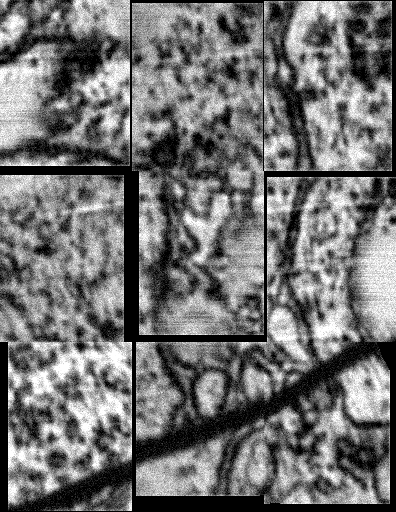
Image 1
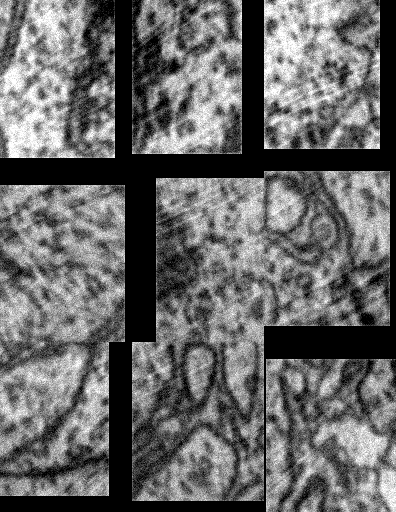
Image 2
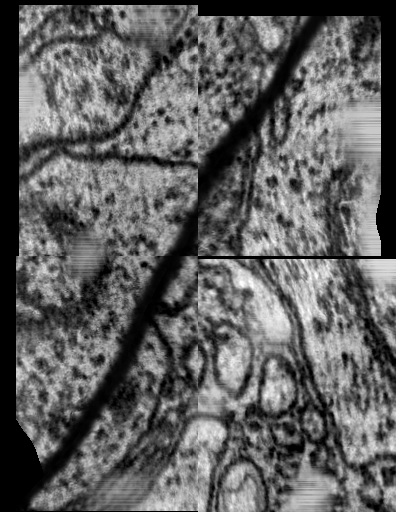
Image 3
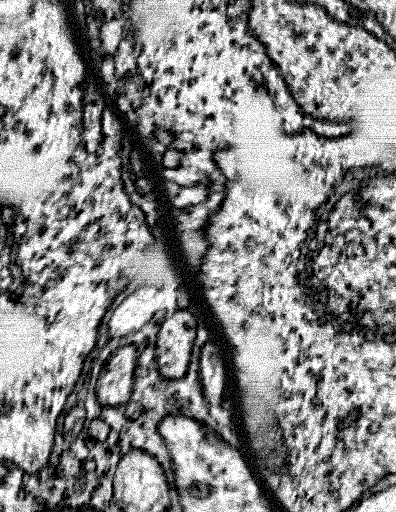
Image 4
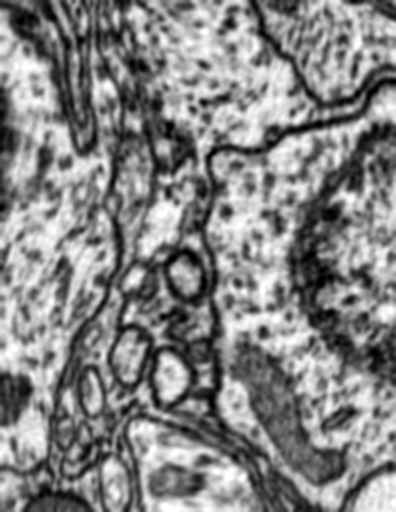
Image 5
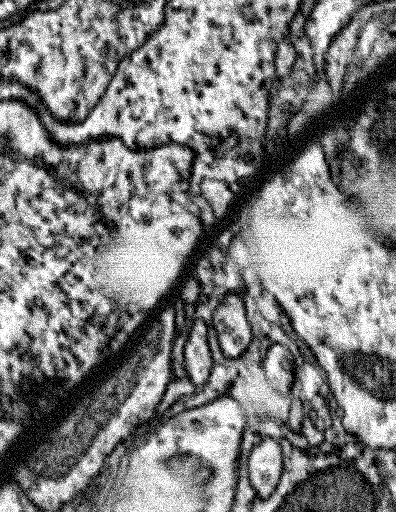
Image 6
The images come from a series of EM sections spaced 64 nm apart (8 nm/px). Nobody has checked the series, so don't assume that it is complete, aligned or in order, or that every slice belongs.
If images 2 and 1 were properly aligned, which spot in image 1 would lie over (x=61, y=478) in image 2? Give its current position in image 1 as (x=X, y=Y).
(x=85, y=145)

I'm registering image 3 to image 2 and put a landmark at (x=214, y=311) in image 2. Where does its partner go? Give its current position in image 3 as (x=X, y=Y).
(x=99, y=326)

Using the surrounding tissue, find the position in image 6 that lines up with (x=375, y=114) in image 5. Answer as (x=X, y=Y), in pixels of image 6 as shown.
(x=32, y=150)

